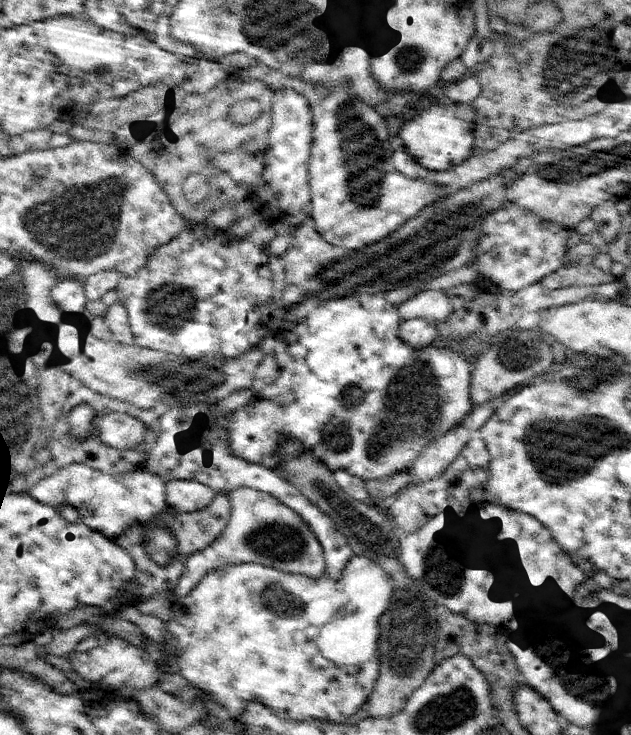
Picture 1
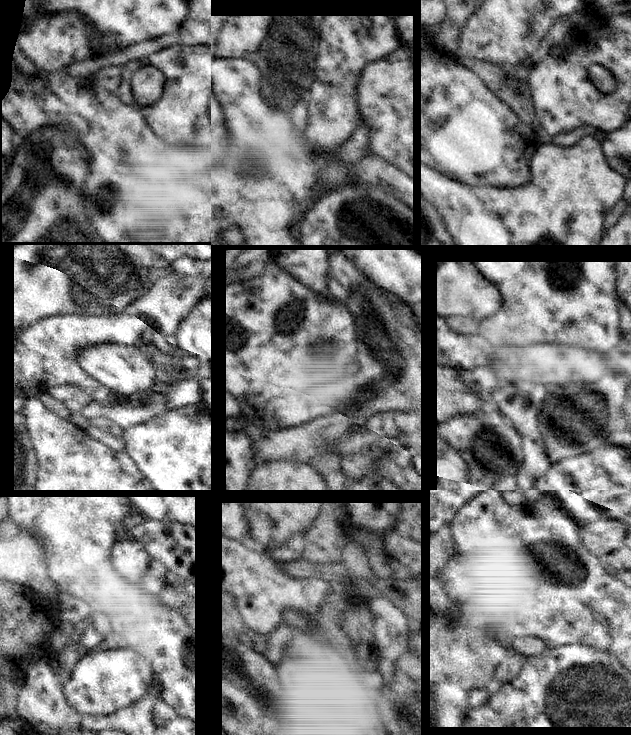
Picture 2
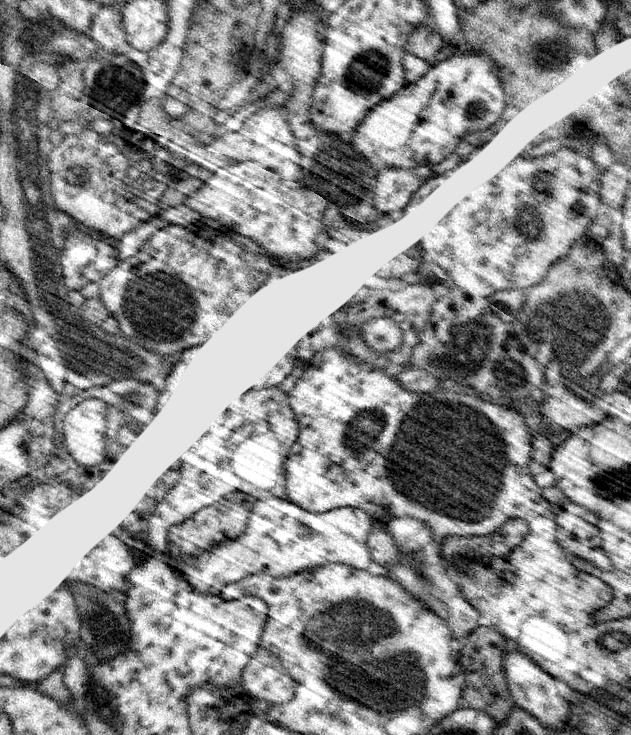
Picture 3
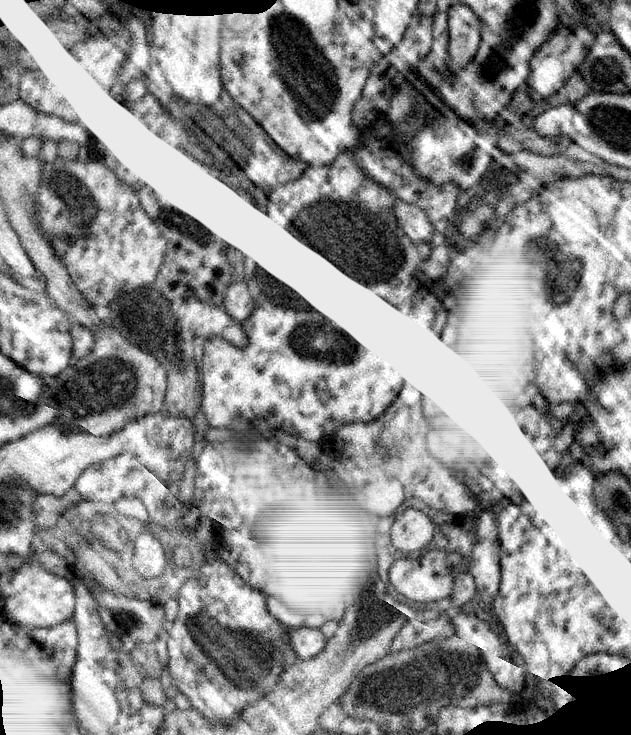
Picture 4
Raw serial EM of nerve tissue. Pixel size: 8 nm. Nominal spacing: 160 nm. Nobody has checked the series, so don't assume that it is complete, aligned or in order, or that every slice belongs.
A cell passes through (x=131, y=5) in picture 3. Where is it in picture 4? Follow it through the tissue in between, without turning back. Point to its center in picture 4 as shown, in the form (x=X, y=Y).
(x=35, y=597)

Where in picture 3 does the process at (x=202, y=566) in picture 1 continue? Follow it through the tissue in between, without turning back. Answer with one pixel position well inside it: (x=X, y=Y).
(x=282, y=538)

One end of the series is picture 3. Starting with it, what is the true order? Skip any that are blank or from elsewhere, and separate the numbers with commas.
3, 4, 1, 2

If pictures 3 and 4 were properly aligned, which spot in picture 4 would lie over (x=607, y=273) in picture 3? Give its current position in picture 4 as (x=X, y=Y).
(x=128, y=100)

